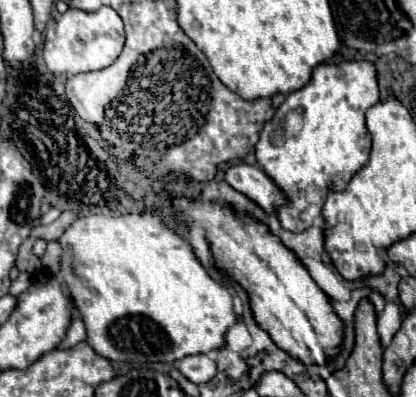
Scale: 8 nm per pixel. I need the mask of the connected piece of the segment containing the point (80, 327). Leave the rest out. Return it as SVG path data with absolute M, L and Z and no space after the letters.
M75 311L73 313L73 321L71 321L71 327L69 327L69 331L67 331L67 337L63 339L63 343L59 345L59 347L67 347L67 349L71 349L73 345L77 345L77 343L81 343L83 339L87 337L87 333L85 333L85 325L83 325L83 319L81 319L81 315Z

